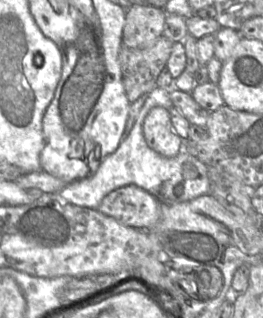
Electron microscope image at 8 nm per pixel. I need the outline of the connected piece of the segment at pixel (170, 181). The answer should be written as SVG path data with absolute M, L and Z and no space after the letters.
M172 86L155 87L149 92L132 131L121 141L117 150L106 157L94 175L67 184L59 193L48 193L47 196L58 196L77 206L97 209L106 195L130 184L144 189L157 197L161 203L166 204L190 201L209 194L208 168L203 162L186 151L181 151L175 157L164 157L151 149L144 138L143 124L149 111L153 107L163 107L169 110L174 106L170 98L172 89Z

